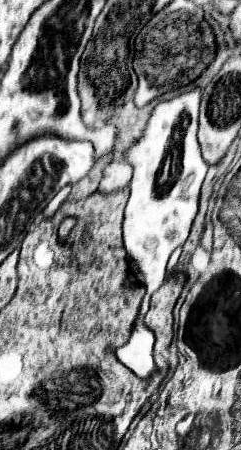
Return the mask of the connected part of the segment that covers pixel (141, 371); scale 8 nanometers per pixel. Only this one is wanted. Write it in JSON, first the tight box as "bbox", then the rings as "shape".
{"bbox":[113,86,207,380],"shape":[[[193,86],[183,88],[171,100],[161,100],[153,110],[147,128],[139,140],[127,150],[125,160],[133,166],[131,194],[125,206],[123,220],[123,242],[127,260],[135,272],[135,278],[146,288],[140,313],[133,325],[132,336],[125,346],[113,354],[138,378],[147,380],[155,372],[153,348],[155,337],[143,319],[150,306],[152,294],[165,281],[165,266],[177,246],[183,246],[193,218],[197,214],[199,190],[207,174],[207,164],[201,158],[197,144],[197,116],[199,116],[199,90]]]}

